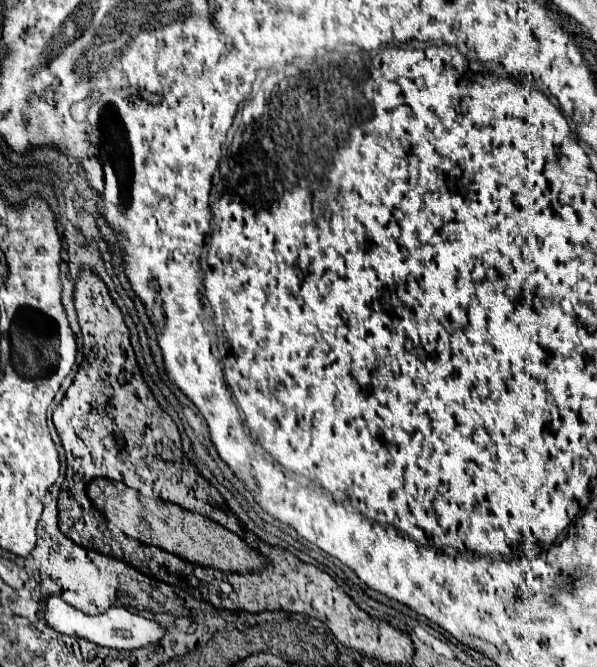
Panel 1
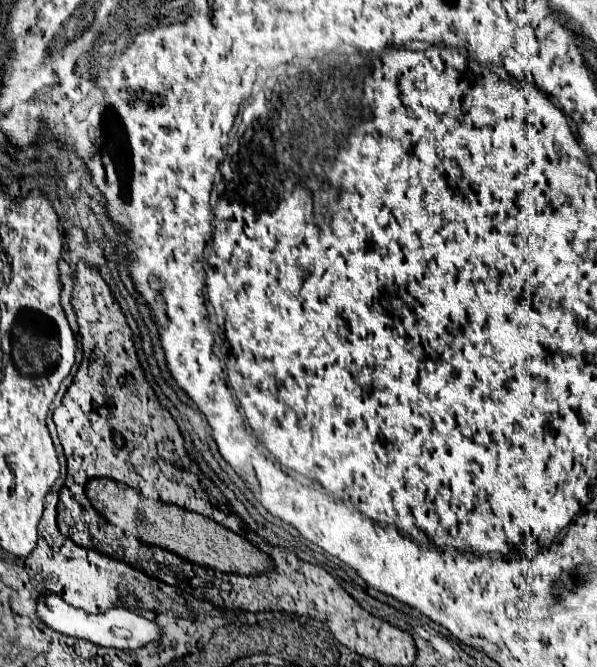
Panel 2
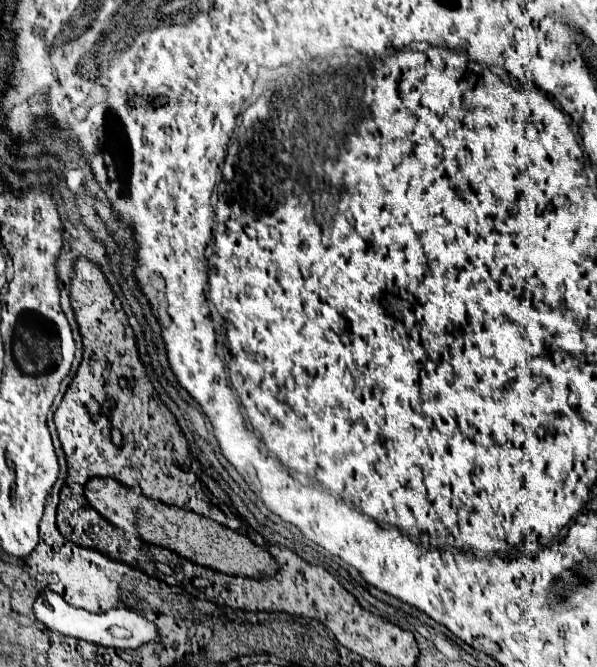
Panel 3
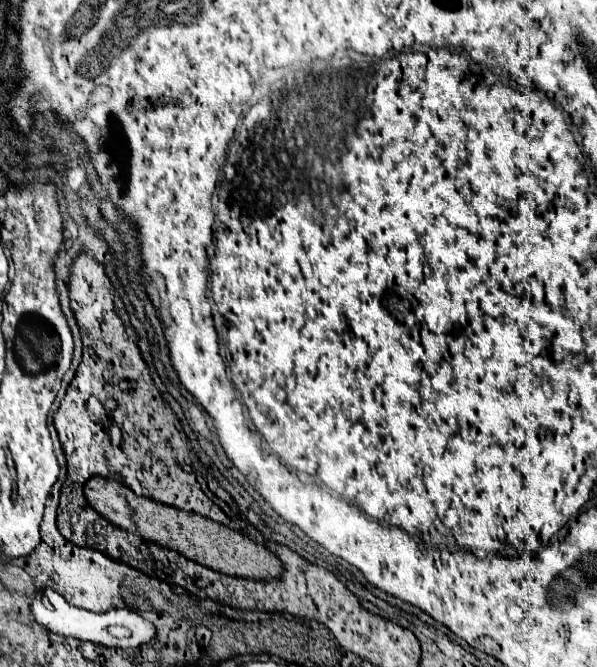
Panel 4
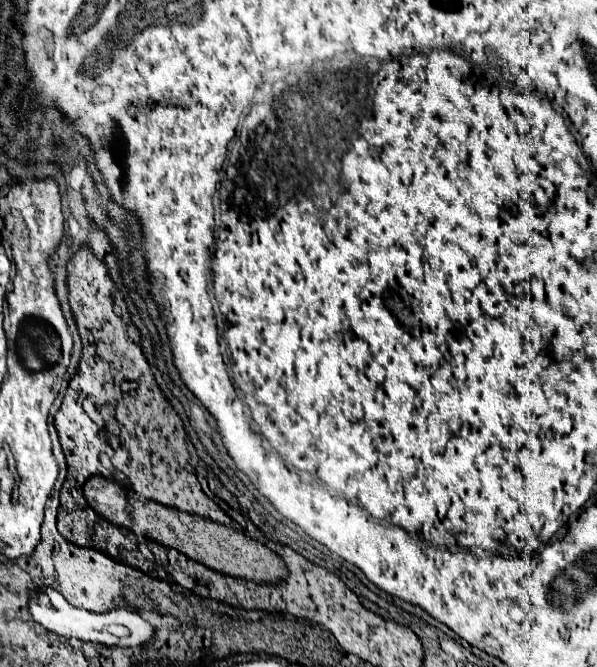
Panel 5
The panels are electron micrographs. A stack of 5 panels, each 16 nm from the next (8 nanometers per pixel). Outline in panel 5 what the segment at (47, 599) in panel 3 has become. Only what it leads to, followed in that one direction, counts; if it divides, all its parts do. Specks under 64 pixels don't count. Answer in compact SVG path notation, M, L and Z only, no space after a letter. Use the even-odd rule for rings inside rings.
M42 588L34 594L34 598L30 600L30 612L34 616L34 622L42 624L46 630L60 634L64 638L78 638L78 640L104 644L104 646L122 646L122 648L142 646L150 638L154 638L154 626L132 610L118 608L104 614L92 614L88 610L74 608L70 602L66 602L66 598L60 592L52 588Z

